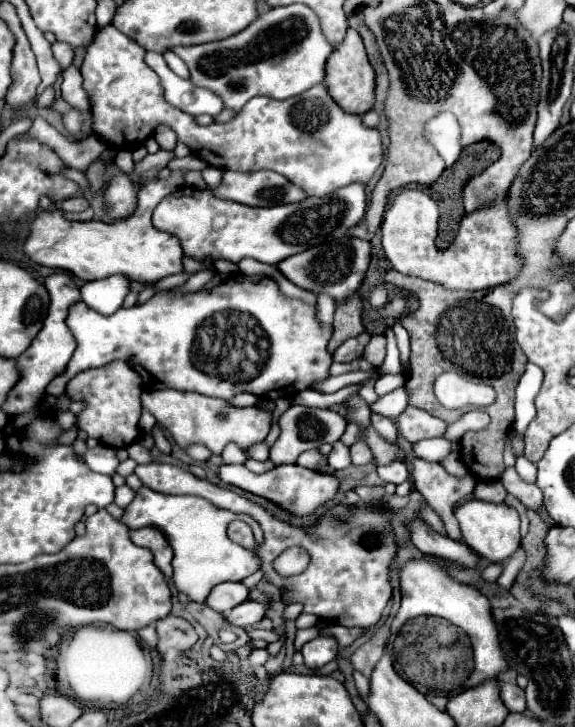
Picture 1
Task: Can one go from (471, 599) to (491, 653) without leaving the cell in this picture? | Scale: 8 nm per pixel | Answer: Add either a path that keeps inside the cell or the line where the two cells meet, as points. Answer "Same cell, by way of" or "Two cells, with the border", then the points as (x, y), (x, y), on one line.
Same cell, by way of (485, 626), (490, 648)

